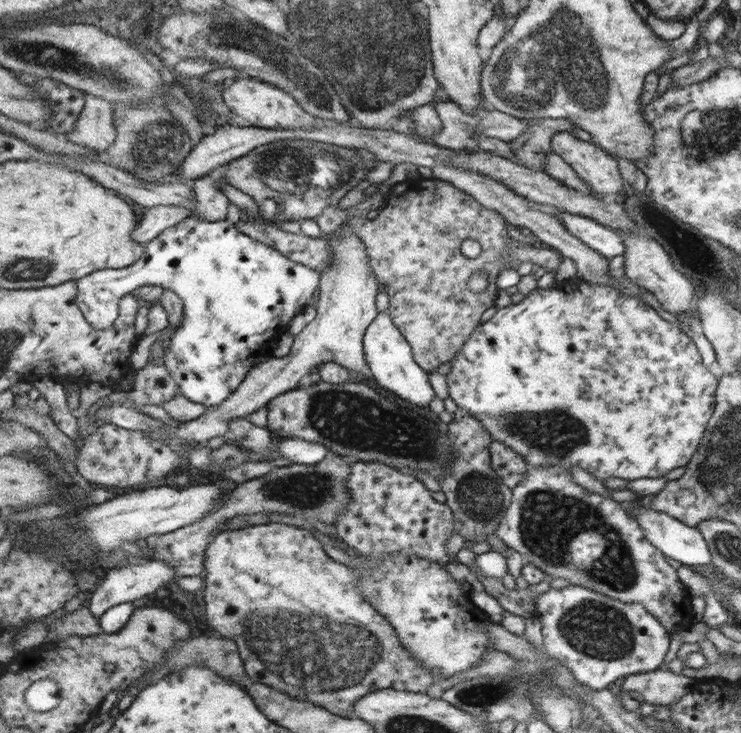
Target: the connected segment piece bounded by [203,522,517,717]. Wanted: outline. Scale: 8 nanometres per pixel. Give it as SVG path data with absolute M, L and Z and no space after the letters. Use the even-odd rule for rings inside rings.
M266 523L264 525L246 526L242 529L228 530L218 533L216 538L208 548L208 562L206 562L206 571L208 574L203 576L207 582L205 588L205 601L207 602L207 616L209 624L216 628L223 637L235 640L241 648L241 655L244 657L247 672L250 676L254 676L254 680L262 681L274 688L279 688L287 692L294 698L310 701L324 708L330 709L337 713L338 716L351 717L354 716L354 703L361 696L368 695L370 691L381 691L382 689L393 688L394 690L405 690L406 692L426 693L428 688L433 684L439 684L443 690L450 688L456 683L472 680L480 676L488 676L490 678L498 678L498 676L512 675L517 669L517 661L509 653L500 650L491 650L485 654L485 660L479 662L478 667L474 667L472 671L460 672L460 675L452 675L452 677L444 677L444 675L432 675L424 665L409 653L409 649L401 643L400 636L397 635L397 629L385 619L383 614L378 613L378 609L374 609L374 605L370 605L370 601L366 601L366 597L359 592L357 582L360 577L354 571L354 568L345 566L336 562L332 556L328 556L324 543L320 540L319 533L312 533L310 530L283 523Z

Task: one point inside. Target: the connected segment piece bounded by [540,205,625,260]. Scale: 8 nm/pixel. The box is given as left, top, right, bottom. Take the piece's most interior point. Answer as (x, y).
(605, 241)

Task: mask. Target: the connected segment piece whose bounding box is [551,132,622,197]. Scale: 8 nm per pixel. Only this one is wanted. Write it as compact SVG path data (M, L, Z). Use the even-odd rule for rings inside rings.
M569 132L552 136L551 150L559 154L586 182L589 192L600 195L620 193L622 176L614 158L591 141L576 138Z

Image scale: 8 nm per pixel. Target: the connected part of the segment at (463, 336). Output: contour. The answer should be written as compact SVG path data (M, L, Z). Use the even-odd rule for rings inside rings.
M407 178L405 181L391 187L386 204L379 209L379 214L376 218L368 219L364 216L358 216L348 219L347 230L355 230L355 235L361 237L362 242L365 244L366 252L368 252L369 255L370 266L373 268L374 276L377 277L377 283L381 286L382 290L385 290L386 294L388 294L389 304L386 311L392 317L393 323L397 325L400 331L404 334L406 341L408 341L410 346L413 348L412 355L416 358L417 363L420 364L423 369L434 371L437 366L448 363L452 359L456 358L457 352L466 344L466 340L470 340L474 330L486 321L482 320L484 311L495 305L497 291L499 290L498 285L496 284L496 279L498 278L500 271L503 269L503 258L505 258L503 252L511 250L511 259L509 260L510 266L519 266L522 262L532 262L532 264L543 266L547 272L556 270L558 266L560 266L560 263L565 259L562 256L562 253L559 253L555 249L546 247L545 245L527 247L526 243L519 243L518 240L514 239L514 232L510 232L510 223L506 224L506 222L507 220L505 219L505 216L502 216L501 212L485 208L485 206L480 205L480 203L478 203L469 193L463 192L452 183L434 178ZM466 238L476 239L478 240L478 244L480 244L482 251L476 258L468 258L460 251L460 245L464 240L466 240ZM477 270L487 272L488 286L486 291L482 293L471 292L467 287L467 280L471 277L471 274Z

